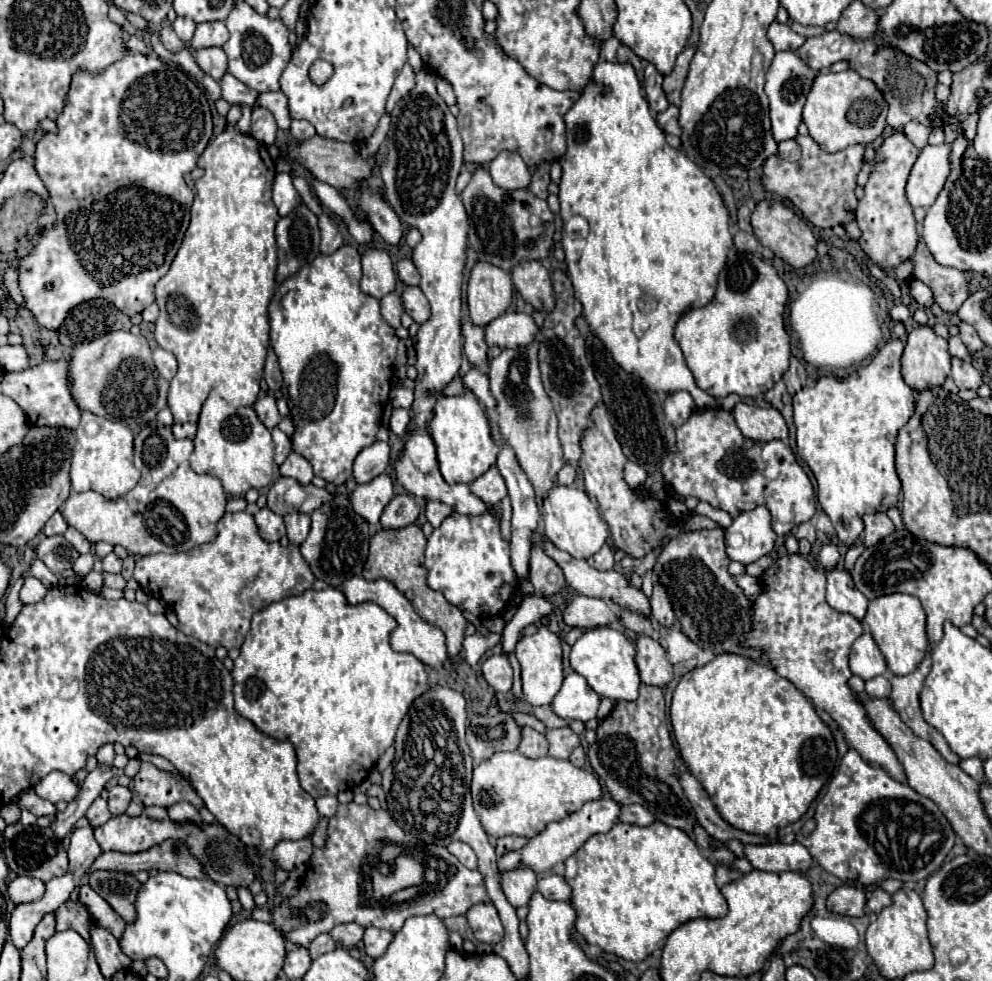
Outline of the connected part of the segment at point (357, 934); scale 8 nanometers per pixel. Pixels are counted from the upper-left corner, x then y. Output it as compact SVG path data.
M344 923L344 925L338 925L336 929L330 931L330 935L334 937L334 941L346 949L354 947L362 935L364 935L364 927L358 925L358 923Z

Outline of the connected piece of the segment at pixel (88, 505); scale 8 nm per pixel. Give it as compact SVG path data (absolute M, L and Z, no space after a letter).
M154 423L144 425L140 433L134 437L134 465L142 471L138 485L122 495L116 501L104 499L100 493L70 493L66 503L62 505L62 515L78 529L90 543L106 541L110 545L122 545L132 555L154 555L154 553L182 553L204 543L210 543L218 537L218 523L226 513L228 495L222 489L222 483L214 475L198 475L192 471L188 457L194 449L190 439L174 439L172 431L166 427L156 427Z

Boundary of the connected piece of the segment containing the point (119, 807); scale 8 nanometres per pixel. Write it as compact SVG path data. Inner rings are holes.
M114 785L108 789L108 807L114 815L122 815L128 807L132 799L132 793L128 787L122 787L122 785Z

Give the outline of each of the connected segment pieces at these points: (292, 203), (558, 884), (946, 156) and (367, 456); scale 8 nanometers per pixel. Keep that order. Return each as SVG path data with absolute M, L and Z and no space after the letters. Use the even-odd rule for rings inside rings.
M278 173L274 179L274 205L278 207L278 213L284 217L284 213L290 213L298 203L300 195L292 185L290 173Z
M554 873L544 875L542 879L538 879L536 891L542 897L548 897L548 901L564 901L564 899L570 899L570 887L566 885L564 877L554 875Z
M950 117L950 121L944 125L944 133L946 141L942 145L926 145L912 167L906 185L906 197L912 207L920 205L928 209L936 201L948 179L952 143L956 141L956 137L962 135L960 121Z
M376 441L372 443L370 447L362 449L358 453L358 457L354 459L354 481L358 485L364 485L364 483L370 483L374 477L382 475L388 467L388 461L390 461L390 447L388 443L382 443L382 441Z

